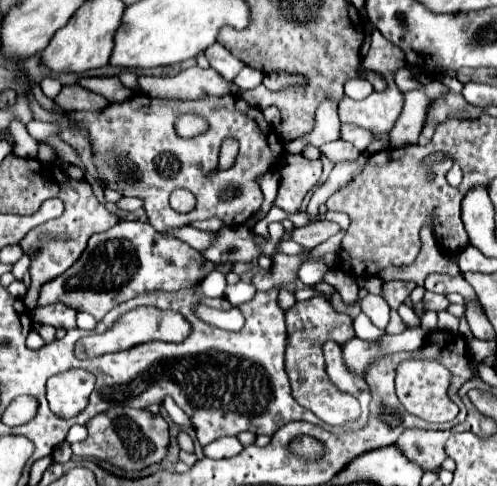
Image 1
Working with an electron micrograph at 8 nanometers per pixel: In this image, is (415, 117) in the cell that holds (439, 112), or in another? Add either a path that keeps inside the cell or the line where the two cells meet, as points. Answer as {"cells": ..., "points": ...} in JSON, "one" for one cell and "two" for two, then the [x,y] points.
{"cells":"two","points":[[418,144],[419,137],[421,136],[421,131],[423,131],[423,129],[425,128],[426,118],[428,117],[429,109],[431,109],[433,101]]}

